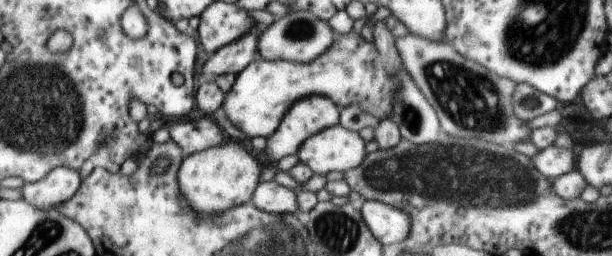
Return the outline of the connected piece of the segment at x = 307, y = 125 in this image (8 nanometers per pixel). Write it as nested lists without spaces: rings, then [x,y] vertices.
[[[310,95],[310,97],[304,97],[304,99],[296,101],[292,105],[292,109],[284,115],[284,119],[276,133],[270,135],[270,139],[267,139],[265,155],[268,155],[268,158],[272,159],[273,165],[275,165],[286,155],[298,153],[308,137],[338,125],[340,117],[342,117],[342,110],[332,99],[326,99],[326,97],[320,97],[319,95]]]

